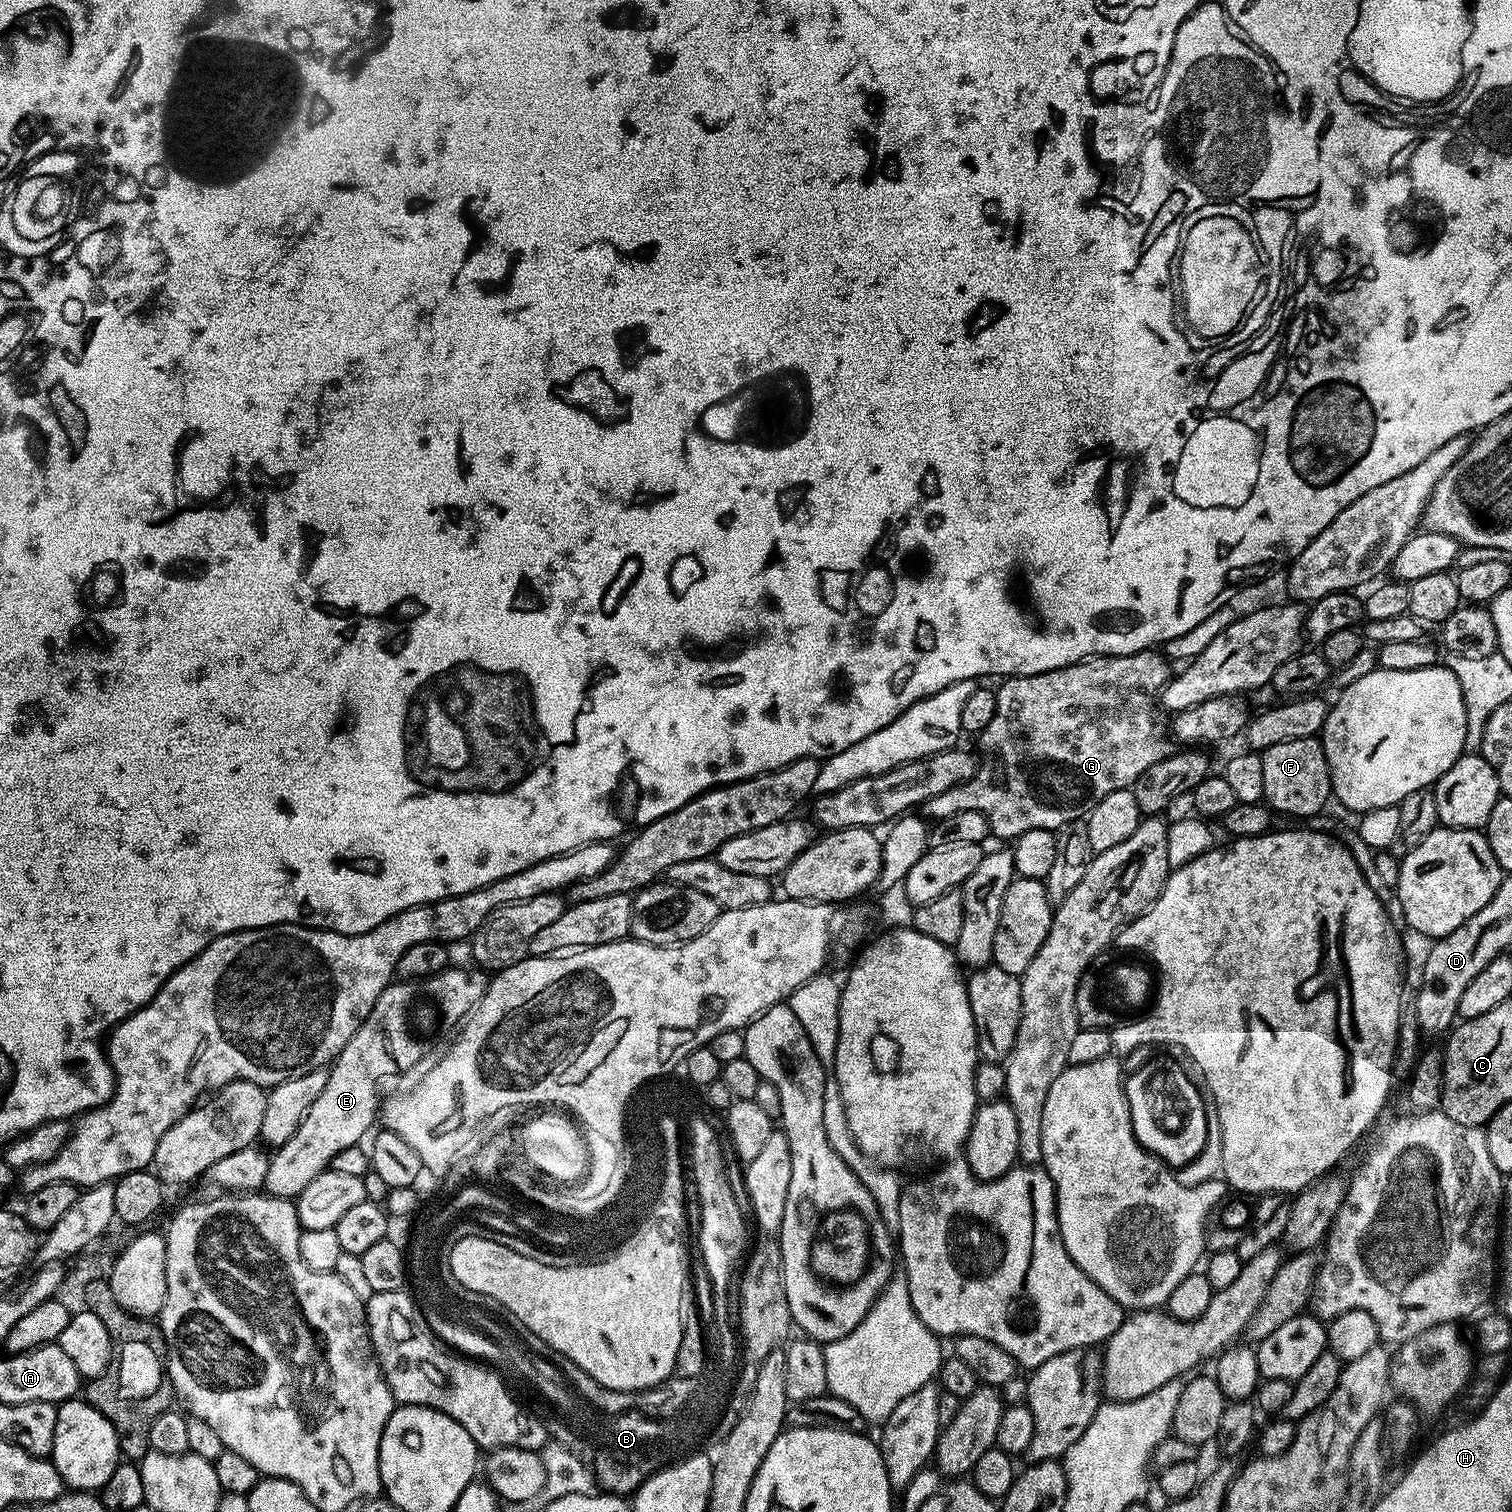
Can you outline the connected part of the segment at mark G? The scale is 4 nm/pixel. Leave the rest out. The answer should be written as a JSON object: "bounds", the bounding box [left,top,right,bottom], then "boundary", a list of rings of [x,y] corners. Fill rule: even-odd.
{"bounds":[922,650,1174,842],"boundary":[[[1149,650],[1126,654],[1125,656],[1090,656],[1086,660],[1080,660],[1077,664],[1067,664],[1066,667],[1058,670],[1050,670],[1042,674],[1030,674],[1029,676],[1007,677],[1001,683],[1004,685],[995,689],[996,713],[990,722],[990,726],[986,726],[986,730],[982,730],[978,734],[978,740],[988,744],[989,750],[992,751],[992,776],[988,772],[981,771],[968,783],[946,790],[942,795],[935,796],[933,800],[927,800],[922,806],[923,815],[941,820],[950,814],[958,814],[962,810],[978,810],[988,818],[991,835],[993,837],[1001,836],[1002,839],[1008,840],[1007,842],[1015,841],[1017,836],[1026,834],[1026,830],[1042,830],[1043,828],[1059,830],[1063,824],[1075,824],[1081,818],[1087,817],[1092,808],[1098,806],[1098,802],[1102,802],[1102,798],[1106,798],[1106,794],[1110,794],[1114,790],[1131,788],[1132,783],[1142,774],[1142,770],[1146,770],[1154,762],[1172,755],[1174,744],[1166,735],[1165,725],[1163,728],[1162,725],[1156,724],[1158,697],[1160,691],[1164,689],[1164,685],[1170,679],[1168,667],[1170,667],[1169,661],[1159,651]]]}

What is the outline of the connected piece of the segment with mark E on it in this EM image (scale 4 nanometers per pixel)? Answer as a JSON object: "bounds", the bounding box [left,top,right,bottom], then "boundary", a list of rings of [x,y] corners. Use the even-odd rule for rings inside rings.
{"bounds":[263,966,485,1201],"boundary":[[[449,966],[443,968],[438,974],[421,980],[397,979],[389,984],[386,990],[382,990],[378,1002],[374,1002],[374,1010],[370,1010],[370,1014],[362,1022],[362,1026],[358,1026],[354,1038],[350,1038],[350,1042],[346,1042],[344,1049],[332,1061],[328,1068],[326,1086],[322,1090],[322,1094],[318,1094],[318,1098],[314,1098],[314,1106],[310,1106],[306,1118],[302,1118],[302,1126],[298,1126],[298,1130],[294,1130],[290,1142],[286,1142],[269,1155],[270,1170],[266,1170],[263,1191],[269,1196],[295,1201],[296,1197],[302,1194],[302,1190],[306,1190],[306,1186],[310,1186],[310,1182],[314,1182],[314,1178],[318,1178],[318,1174],[329,1171],[334,1154],[346,1150],[346,1146],[360,1144],[363,1136],[367,1137],[373,1131],[372,1123],[375,1120],[377,1123],[378,1113],[382,1108],[382,1096],[376,1093],[380,1088],[380,1079],[390,1075],[391,1072],[404,1072],[419,1062],[420,1051],[423,1050],[424,1043],[436,1032],[436,1008],[471,1010],[479,1004],[485,987],[485,977],[475,976],[474,973],[467,972],[464,968]]]}

